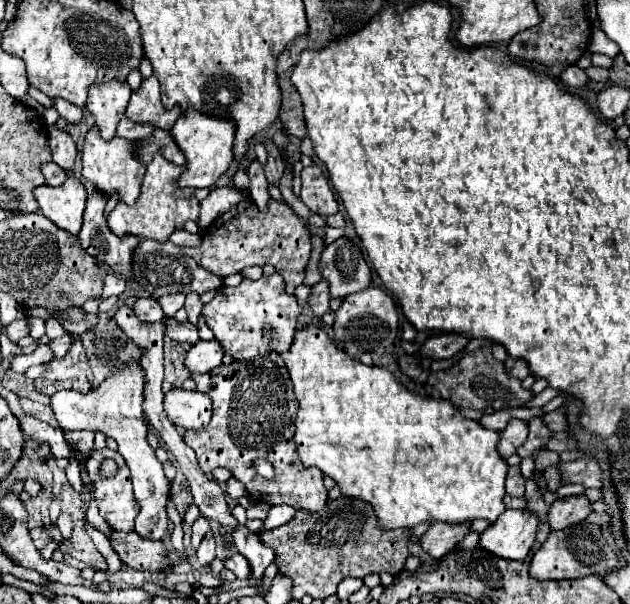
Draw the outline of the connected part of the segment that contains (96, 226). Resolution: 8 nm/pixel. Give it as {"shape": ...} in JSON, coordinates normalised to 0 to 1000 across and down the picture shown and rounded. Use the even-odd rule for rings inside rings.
{"shape":[[[143,321],[133,348],[133,374],[124,387],[130,411],[149,424],[159,437],[171,440],[187,457],[213,460],[210,450],[210,424],[219,407],[219,394],[187,394],[171,374],[165,358],[168,328],[156,328],[156,321]]]}

